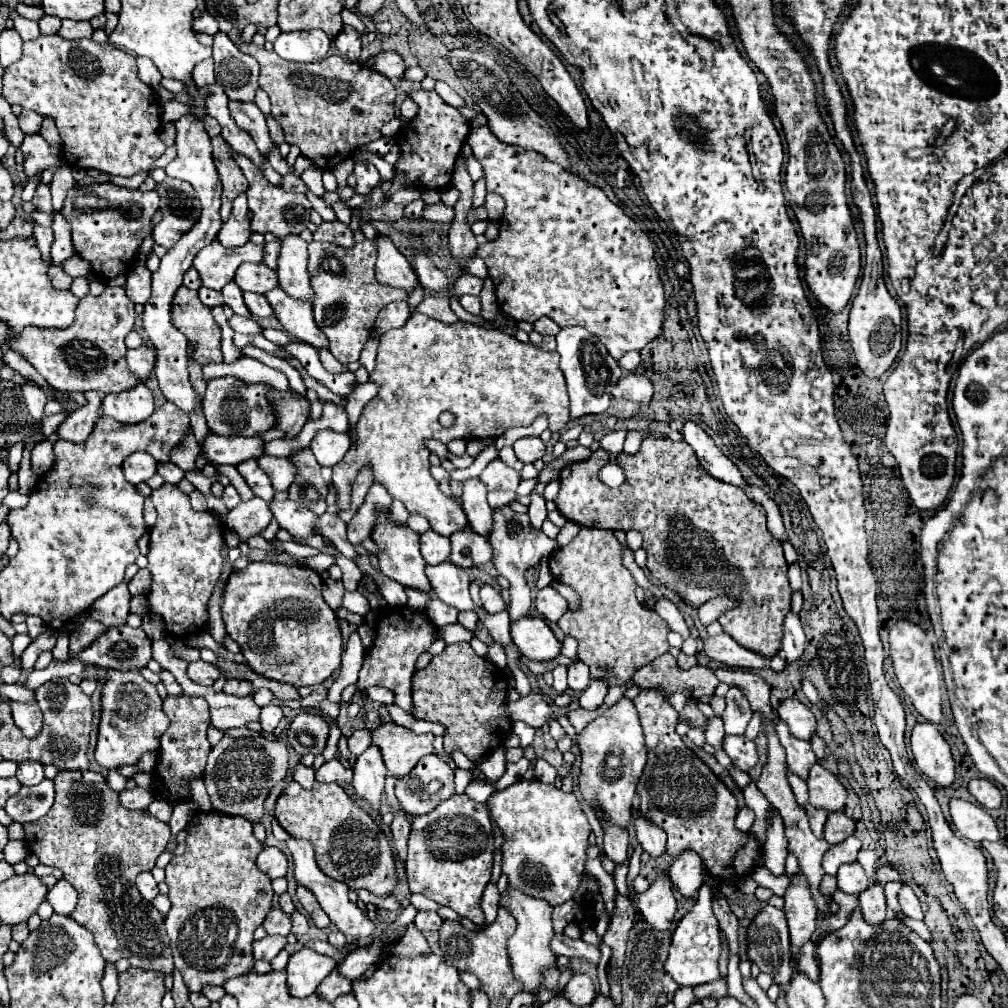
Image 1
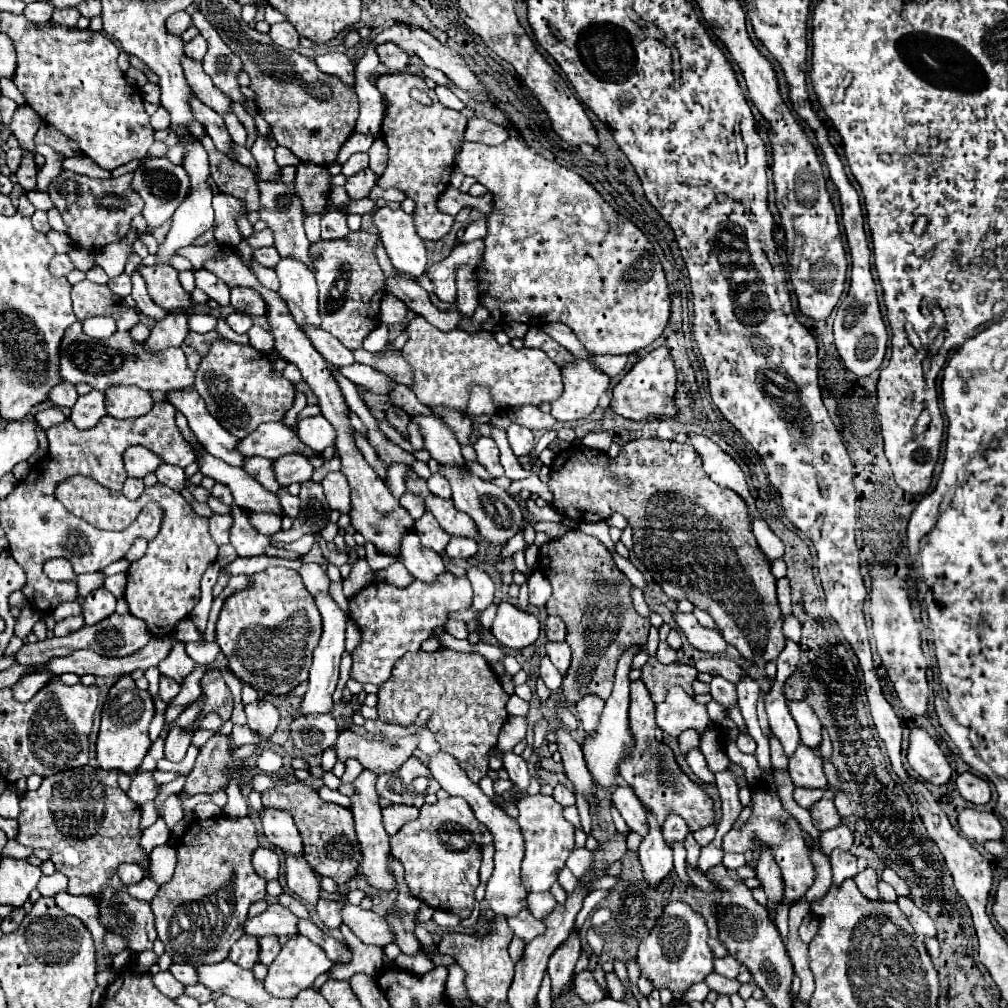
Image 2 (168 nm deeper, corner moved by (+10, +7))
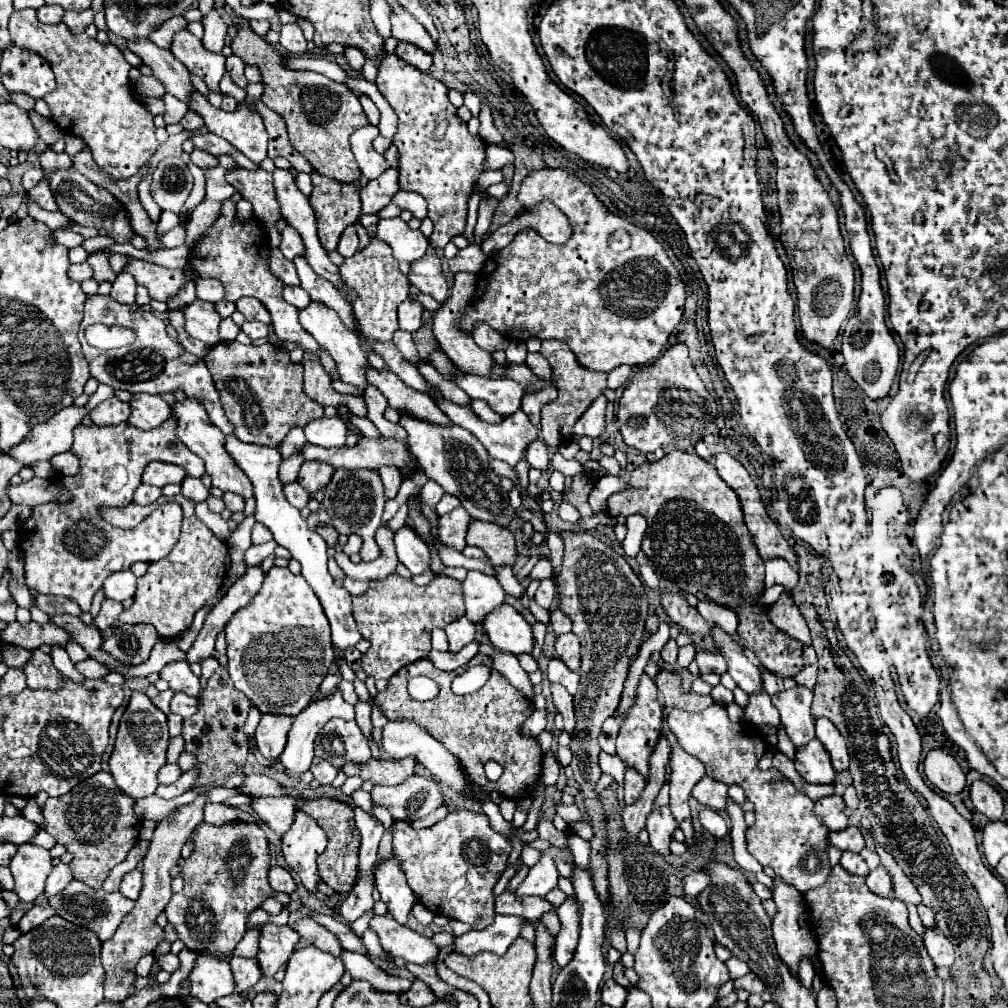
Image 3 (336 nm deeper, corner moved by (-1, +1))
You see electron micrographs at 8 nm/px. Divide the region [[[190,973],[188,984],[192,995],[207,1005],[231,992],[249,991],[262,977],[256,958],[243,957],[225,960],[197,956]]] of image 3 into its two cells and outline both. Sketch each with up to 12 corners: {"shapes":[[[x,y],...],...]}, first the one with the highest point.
{"shapes":[[[197,956],[192,995],[207,1005],[234,992],[229,960]],[[232,957],[229,964],[237,994],[262,977],[256,958]]]}

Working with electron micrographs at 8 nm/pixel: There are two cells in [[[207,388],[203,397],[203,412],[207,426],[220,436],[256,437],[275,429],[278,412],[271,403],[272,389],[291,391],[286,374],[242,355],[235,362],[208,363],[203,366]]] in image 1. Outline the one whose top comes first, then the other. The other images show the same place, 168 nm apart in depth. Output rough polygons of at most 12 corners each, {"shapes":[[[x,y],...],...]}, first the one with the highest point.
{"shapes":[[[244,355],[203,366],[207,381],[237,376],[291,391],[286,374]],[[237,376],[207,381],[203,412],[220,436],[275,429],[271,387]]]}

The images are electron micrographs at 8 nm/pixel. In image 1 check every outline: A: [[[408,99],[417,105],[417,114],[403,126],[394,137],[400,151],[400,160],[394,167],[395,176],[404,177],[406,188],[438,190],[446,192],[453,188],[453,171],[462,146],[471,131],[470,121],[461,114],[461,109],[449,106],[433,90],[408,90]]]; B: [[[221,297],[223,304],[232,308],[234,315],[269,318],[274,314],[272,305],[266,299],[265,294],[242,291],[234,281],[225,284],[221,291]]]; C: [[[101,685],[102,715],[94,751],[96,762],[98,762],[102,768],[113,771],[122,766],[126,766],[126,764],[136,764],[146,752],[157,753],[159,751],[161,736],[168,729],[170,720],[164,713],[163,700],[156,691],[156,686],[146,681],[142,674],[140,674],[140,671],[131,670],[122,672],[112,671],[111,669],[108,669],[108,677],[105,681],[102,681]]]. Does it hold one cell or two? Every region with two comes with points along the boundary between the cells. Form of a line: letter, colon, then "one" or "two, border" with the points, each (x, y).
A: one
B: two, border (243, 291), (243, 303), (251, 316)
C: one

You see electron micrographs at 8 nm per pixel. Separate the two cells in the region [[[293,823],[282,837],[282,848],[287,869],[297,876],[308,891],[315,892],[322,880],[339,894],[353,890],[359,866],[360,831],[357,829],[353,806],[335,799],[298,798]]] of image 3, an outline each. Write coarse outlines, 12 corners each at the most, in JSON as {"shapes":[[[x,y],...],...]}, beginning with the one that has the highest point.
{"shapes":[[[298,798],[328,837],[318,873],[339,894],[353,890],[360,831],[353,806]],[[297,810],[281,837],[287,869],[308,891],[321,880],[316,862],[327,834]]]}

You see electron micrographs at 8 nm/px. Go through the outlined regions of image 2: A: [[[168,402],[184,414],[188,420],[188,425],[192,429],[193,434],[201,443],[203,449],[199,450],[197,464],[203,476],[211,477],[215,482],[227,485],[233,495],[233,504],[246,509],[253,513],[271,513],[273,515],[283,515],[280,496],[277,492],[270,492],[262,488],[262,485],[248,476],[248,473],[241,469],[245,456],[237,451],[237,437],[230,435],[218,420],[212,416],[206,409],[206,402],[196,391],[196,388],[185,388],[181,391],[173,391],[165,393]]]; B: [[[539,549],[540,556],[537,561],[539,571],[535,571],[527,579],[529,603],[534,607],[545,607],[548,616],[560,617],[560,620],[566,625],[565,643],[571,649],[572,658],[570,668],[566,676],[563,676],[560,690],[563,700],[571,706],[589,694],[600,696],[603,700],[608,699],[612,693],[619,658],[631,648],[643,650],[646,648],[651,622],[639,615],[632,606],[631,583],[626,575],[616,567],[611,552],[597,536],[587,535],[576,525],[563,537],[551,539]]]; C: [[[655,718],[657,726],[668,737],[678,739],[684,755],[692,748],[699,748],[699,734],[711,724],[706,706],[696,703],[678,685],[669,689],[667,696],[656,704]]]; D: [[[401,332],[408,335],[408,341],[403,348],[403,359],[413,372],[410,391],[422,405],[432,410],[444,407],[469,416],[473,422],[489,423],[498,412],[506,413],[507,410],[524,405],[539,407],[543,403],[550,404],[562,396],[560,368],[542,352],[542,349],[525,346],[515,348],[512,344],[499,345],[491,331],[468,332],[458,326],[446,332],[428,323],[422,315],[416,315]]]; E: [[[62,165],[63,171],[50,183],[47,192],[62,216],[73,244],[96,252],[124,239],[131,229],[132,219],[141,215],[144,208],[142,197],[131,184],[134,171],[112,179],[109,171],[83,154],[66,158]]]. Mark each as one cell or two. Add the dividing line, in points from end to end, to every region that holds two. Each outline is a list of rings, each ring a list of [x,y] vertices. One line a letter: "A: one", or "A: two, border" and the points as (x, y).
A: two, border (202, 449), (228, 464), (240, 467)
B: two, border (539, 570), (547, 578), (552, 589), (551, 595), (545, 602), (545, 606)
C: two, border (698, 734), (692, 728), (687, 728), (676, 737)
D: two, border (498, 411), (488, 392), (483, 387), (476, 386), (470, 392), (466, 409), (467, 414)
E: two, border (63, 170), (68, 169), (93, 177), (110, 178)

